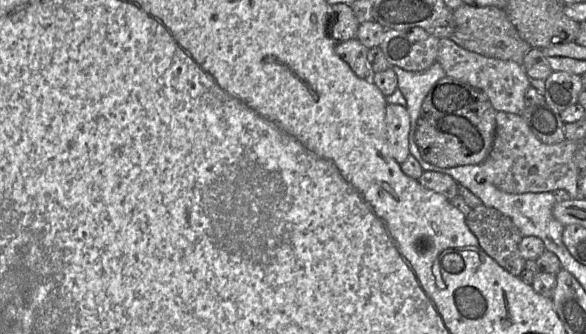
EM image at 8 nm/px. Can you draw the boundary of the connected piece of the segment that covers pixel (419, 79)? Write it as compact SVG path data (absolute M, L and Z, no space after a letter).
M439 63L433 64L429 69L422 72L407 71L397 66L391 66L398 80L398 89L406 98L406 109L410 115L409 151L413 157L426 162L415 143L415 131L417 120L423 101L433 85L446 73Z

